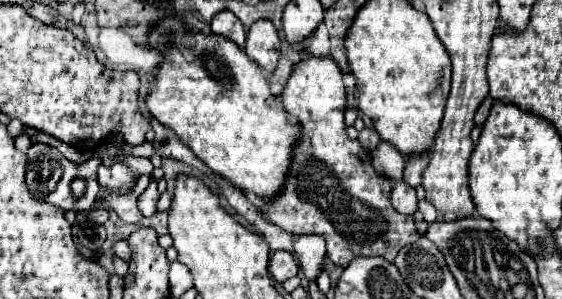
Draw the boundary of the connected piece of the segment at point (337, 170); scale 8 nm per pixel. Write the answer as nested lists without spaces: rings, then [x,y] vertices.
[[[306,56],[298,64],[292,66],[292,74],[284,84],[280,94],[284,110],[290,118],[294,118],[300,126],[298,142],[292,148],[290,164],[302,164],[300,172],[288,172],[284,188],[270,200],[264,200],[264,208],[260,216],[286,232],[292,234],[320,234],[326,238],[326,254],[336,264],[346,268],[356,256],[382,256],[386,260],[394,260],[398,250],[406,244],[418,240],[418,230],[414,226],[412,216],[396,212],[386,194],[390,192],[390,180],[380,176],[372,164],[370,154],[360,146],[360,142],[348,138],[344,126],[346,112],[346,88],[342,84],[342,72],[330,56]]]

